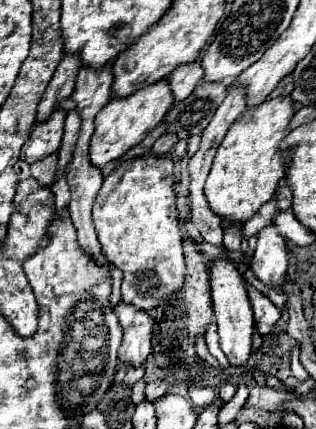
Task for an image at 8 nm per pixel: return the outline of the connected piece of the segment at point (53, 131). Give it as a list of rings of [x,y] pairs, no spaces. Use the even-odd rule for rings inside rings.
[[[58,107],[48,121],[44,123],[36,123],[28,141],[22,145],[22,153],[20,159],[24,159],[26,163],[36,163],[42,157],[52,155],[54,151],[58,151],[60,141],[62,141],[62,133],[64,133],[64,119],[66,119],[66,111],[62,107]]]

